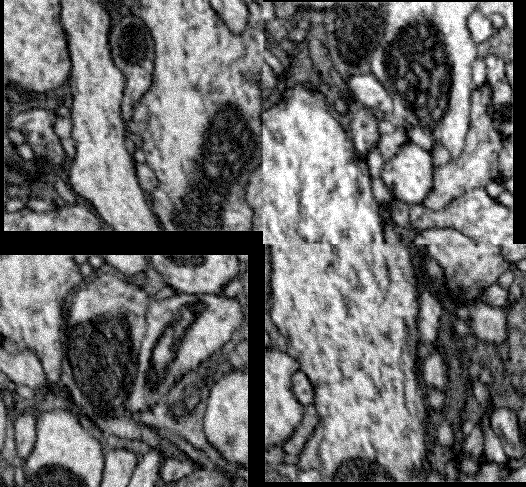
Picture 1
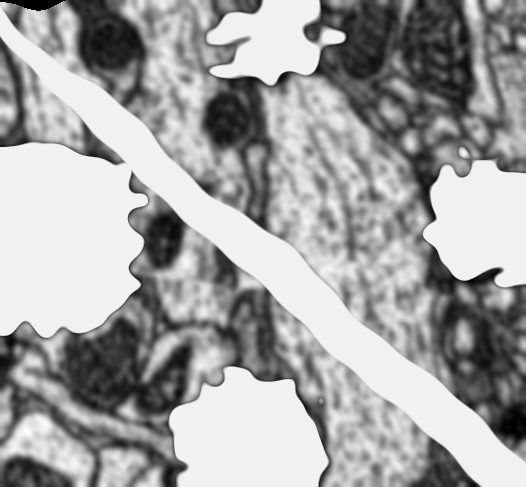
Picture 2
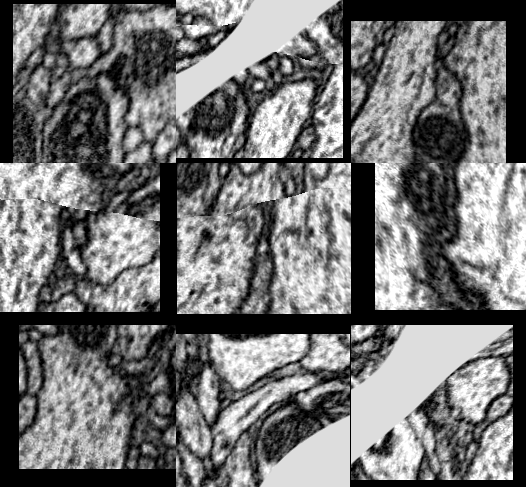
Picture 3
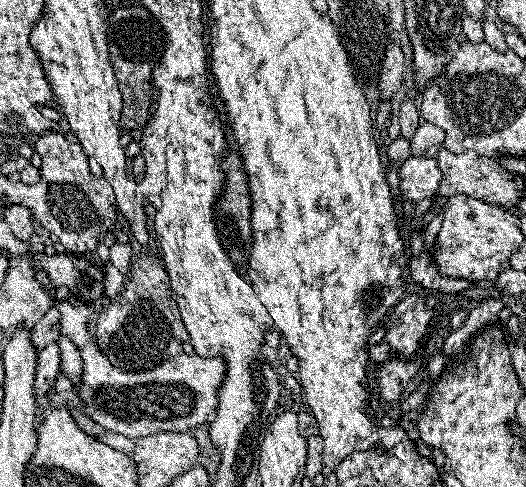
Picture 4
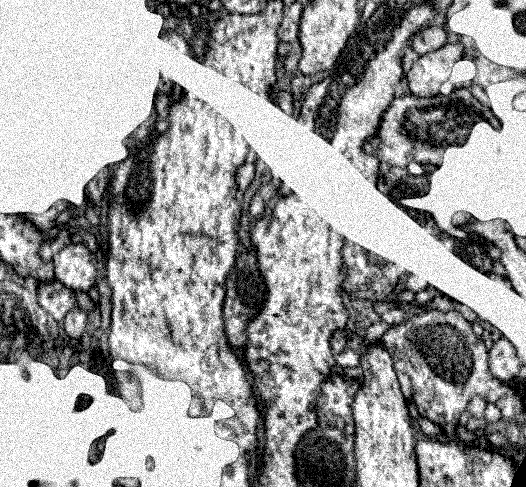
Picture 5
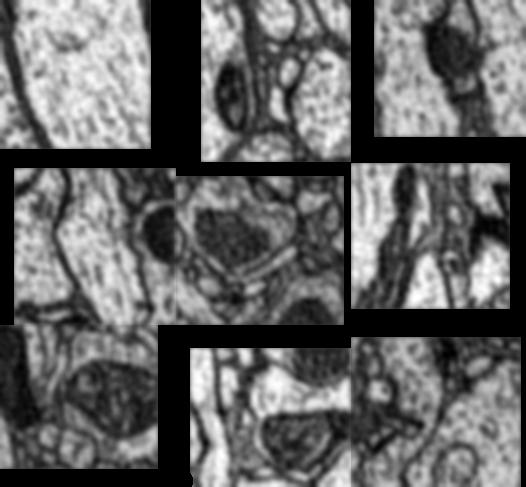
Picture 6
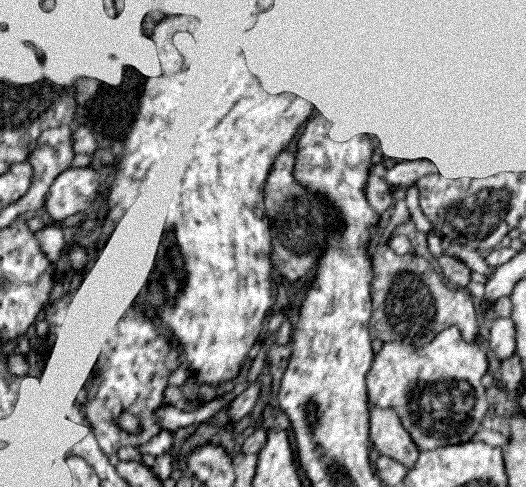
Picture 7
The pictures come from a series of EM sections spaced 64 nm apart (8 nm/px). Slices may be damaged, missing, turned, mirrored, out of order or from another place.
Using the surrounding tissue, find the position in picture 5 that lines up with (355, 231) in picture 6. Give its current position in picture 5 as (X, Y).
(380, 103)

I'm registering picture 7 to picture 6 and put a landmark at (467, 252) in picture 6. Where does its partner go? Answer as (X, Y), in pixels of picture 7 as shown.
(236, 434)

